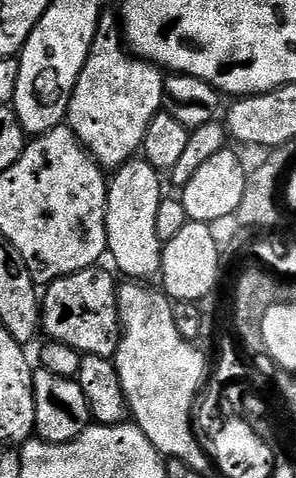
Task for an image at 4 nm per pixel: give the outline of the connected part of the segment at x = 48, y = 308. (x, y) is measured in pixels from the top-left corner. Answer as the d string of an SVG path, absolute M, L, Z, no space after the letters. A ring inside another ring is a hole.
M103 266L86 268L46 285L41 296L41 328L56 344L64 344L80 354L114 357L121 329L115 306L117 280Z

